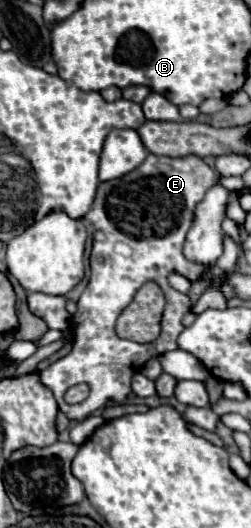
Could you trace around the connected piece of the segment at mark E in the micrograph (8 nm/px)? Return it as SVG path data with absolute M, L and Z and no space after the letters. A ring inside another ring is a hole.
M148 155L146 161L124 177L104 181L98 185L94 203L86 213L86 219L94 223L94 245L90 255L90 281L78 301L78 311L72 317L74 343L72 351L48 365L38 373L40 383L54 393L58 409L72 421L82 421L108 401L124 403L130 393L132 375L138 373L148 359L160 357L176 349L178 333L182 327L184 313L190 311L192 303L188 295L178 293L170 287L168 277L180 273L190 281L204 275L202 265L186 261L182 245L186 233L194 221L196 205L204 193L218 183L218 175L200 157L158 157ZM146 281L158 281L166 293L166 309L162 315L162 331L154 343L134 343L120 339L114 331L118 313L134 299L136 291ZM88 383L90 395L78 405L68 405L64 393L68 387Z

